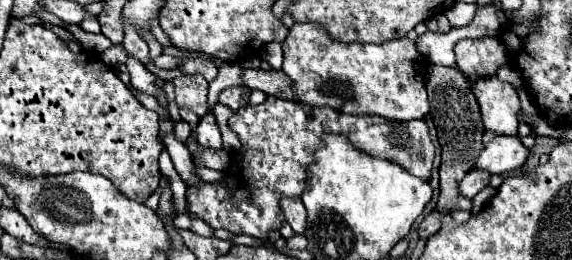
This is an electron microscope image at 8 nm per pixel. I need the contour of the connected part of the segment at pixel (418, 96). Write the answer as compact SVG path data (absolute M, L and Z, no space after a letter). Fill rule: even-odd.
M307 22L307 24L293 24L289 36L283 42L283 56L285 56L283 72L291 80L295 102L307 104L311 108L329 106L343 114L355 114L355 116L383 116L387 120L397 120L397 122L421 120L429 112L427 90L425 90L427 60L417 52L415 42L411 42L409 38L391 40L383 44L343 44L331 40L323 28Z

